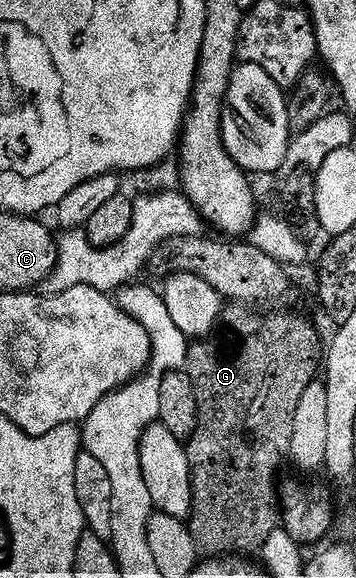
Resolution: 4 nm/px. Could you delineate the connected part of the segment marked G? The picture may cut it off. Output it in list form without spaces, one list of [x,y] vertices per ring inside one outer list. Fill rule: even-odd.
[[[243,305],[225,306],[222,312],[222,322],[211,337],[196,341],[188,348],[186,371],[192,376],[194,389],[197,391],[198,421],[197,429],[186,441],[188,460],[192,470],[192,514],[190,526],[196,542],[196,550],[204,557],[248,557],[251,551],[259,552],[272,533],[278,530],[282,523],[280,513],[280,492],[276,478],[289,462],[294,441],[294,420],[298,414],[298,405],[302,401],[302,393],[314,382],[317,382],[318,372],[322,367],[322,343],[316,327],[308,319],[300,315],[276,315],[280,313],[261,313],[259,310]]]

